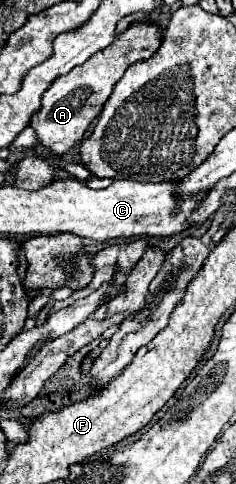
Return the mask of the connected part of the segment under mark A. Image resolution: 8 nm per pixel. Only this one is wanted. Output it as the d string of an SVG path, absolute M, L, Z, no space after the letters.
M132 22L128 30L116 34L114 42L90 56L82 66L72 68L68 74L58 76L42 96L42 106L32 116L30 128L36 132L38 142L54 154L68 152L74 144L84 138L84 132L92 120L102 112L114 84L122 78L124 70L138 60L146 60L160 46L160 30L148 22Z

